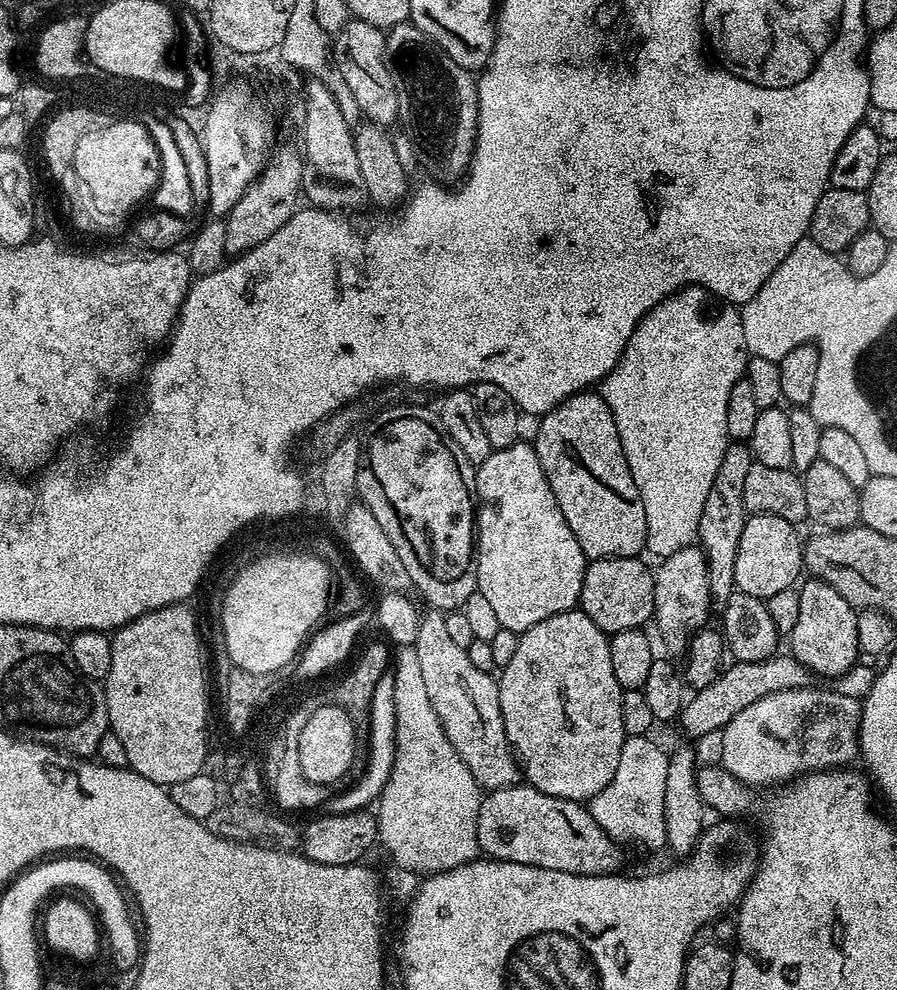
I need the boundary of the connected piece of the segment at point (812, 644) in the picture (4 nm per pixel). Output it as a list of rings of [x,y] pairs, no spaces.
[[[805,579],[798,589],[801,596],[798,622],[790,633],[790,640],[792,640],[790,654],[817,677],[818,675],[830,676],[830,678],[840,677],[857,663],[861,655],[858,646],[857,609],[852,608],[850,602],[846,602],[846,598],[842,598],[842,594],[834,590],[834,586],[821,580]]]

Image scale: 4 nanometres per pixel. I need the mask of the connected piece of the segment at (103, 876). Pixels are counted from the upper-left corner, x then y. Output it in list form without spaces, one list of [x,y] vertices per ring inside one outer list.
[[[48,858],[29,867],[27,871],[16,877],[7,899],[14,902],[14,898],[22,898],[22,906],[26,908],[30,898],[34,898],[43,905],[51,892],[56,892],[59,888],[73,888],[71,891],[86,898],[92,911],[95,912],[102,929],[103,939],[106,941],[107,951],[110,953],[113,962],[125,970],[135,969],[142,955],[142,940],[138,935],[137,925],[136,928],[132,925],[132,916],[128,913],[129,901],[118,883],[117,877],[95,859],[68,859],[72,858]]]

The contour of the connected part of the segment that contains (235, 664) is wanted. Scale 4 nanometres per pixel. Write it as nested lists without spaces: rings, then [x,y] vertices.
[[[284,550],[252,561],[235,573],[233,580],[236,581],[225,590],[224,601],[220,604],[220,628],[224,631],[224,648],[232,659],[231,667],[256,675],[279,673],[297,659],[310,633],[325,619],[324,612],[326,616],[330,608],[330,593],[334,588],[331,571],[317,557],[302,551]]]

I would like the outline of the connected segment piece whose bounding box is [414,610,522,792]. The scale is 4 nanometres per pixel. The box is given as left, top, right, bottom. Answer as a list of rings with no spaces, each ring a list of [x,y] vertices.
[[[440,610],[425,611],[420,618],[420,629],[416,635],[416,657],[422,669],[422,678],[426,685],[426,694],[430,694],[430,702],[442,722],[442,730],[446,730],[446,738],[450,738],[450,746],[458,750],[458,758],[466,762],[470,774],[474,774],[476,783],[481,789],[493,792],[499,788],[509,788],[521,783],[522,771],[513,755],[512,748],[506,738],[502,710],[498,702],[499,686],[497,677],[492,672],[483,672],[470,662],[467,649],[455,644],[446,630],[445,613]]]

